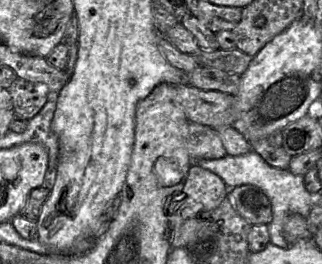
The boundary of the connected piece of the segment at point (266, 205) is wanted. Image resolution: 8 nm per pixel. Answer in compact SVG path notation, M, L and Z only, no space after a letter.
M240 185L230 188L228 198L233 208L253 225L268 225L273 218L268 196L255 185Z

